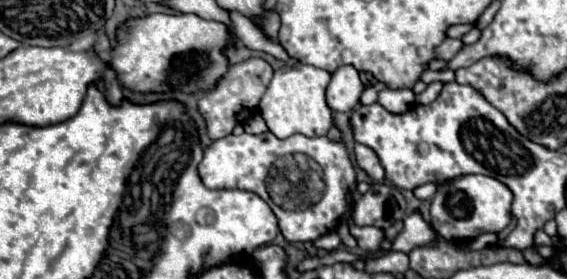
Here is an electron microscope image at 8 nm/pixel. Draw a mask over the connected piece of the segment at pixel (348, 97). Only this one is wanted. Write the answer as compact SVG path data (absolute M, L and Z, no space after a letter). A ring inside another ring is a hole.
M340 66L328 84L326 100L334 112L350 112L364 90L360 74L354 66Z

